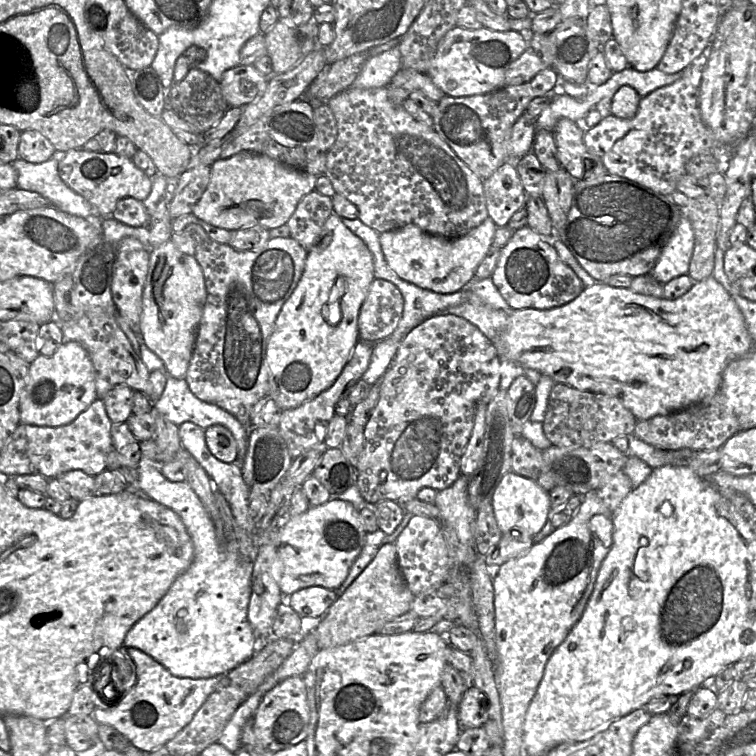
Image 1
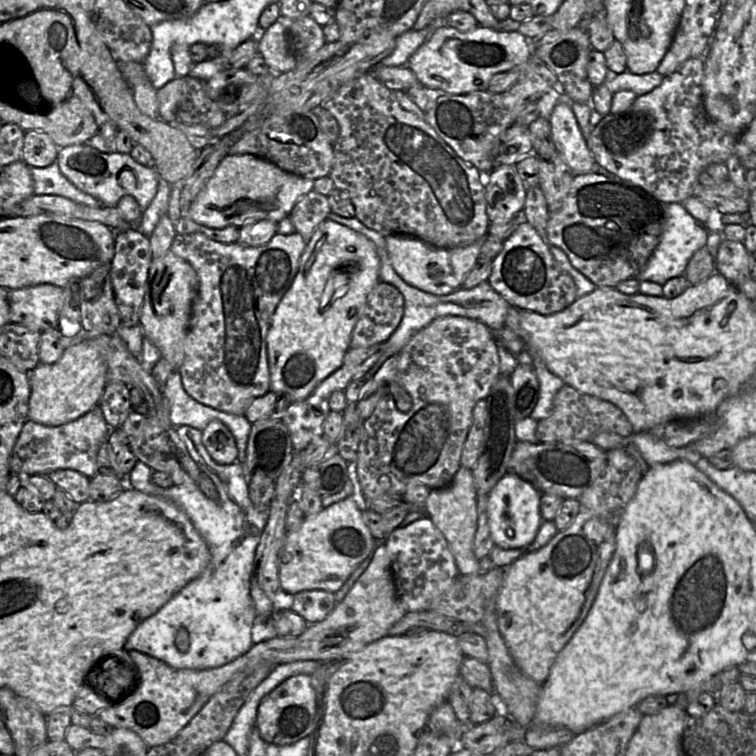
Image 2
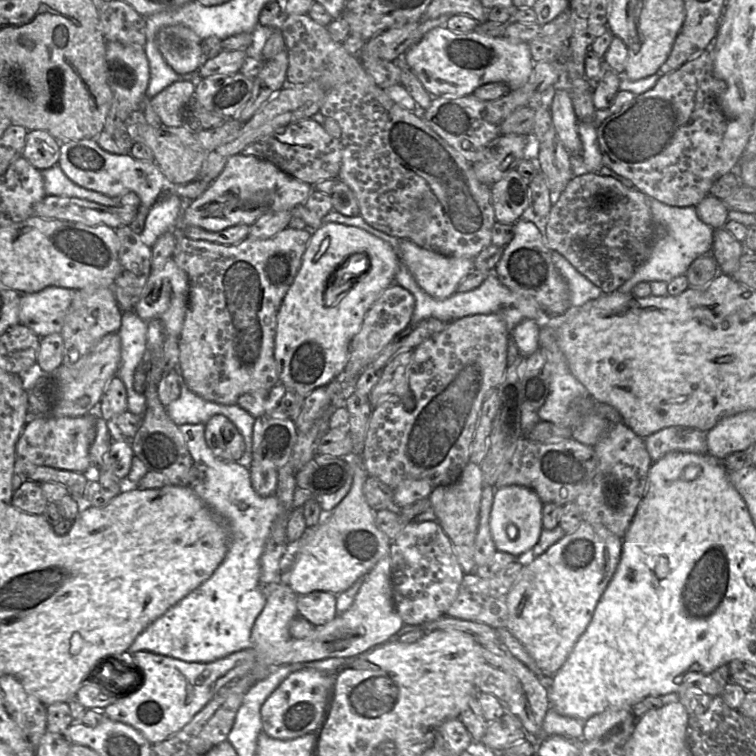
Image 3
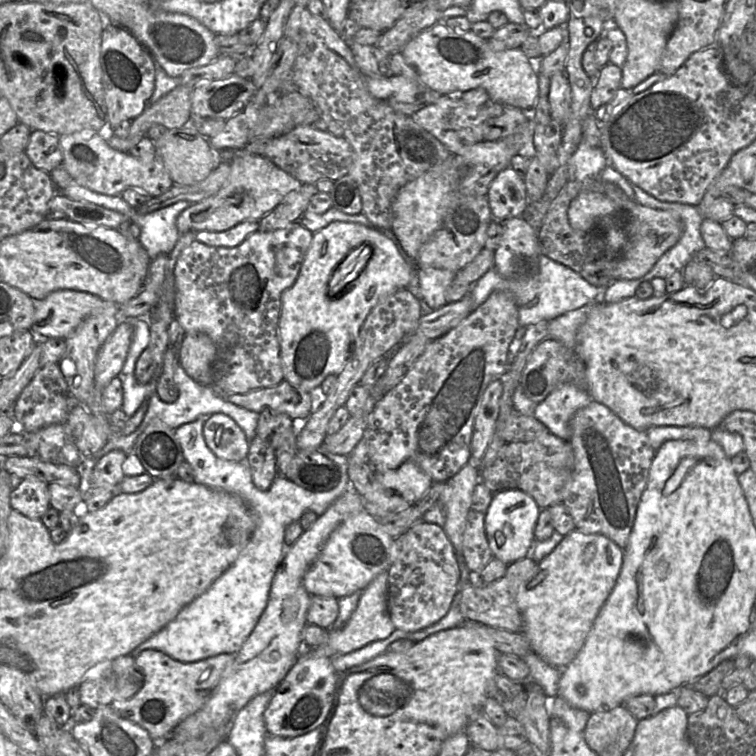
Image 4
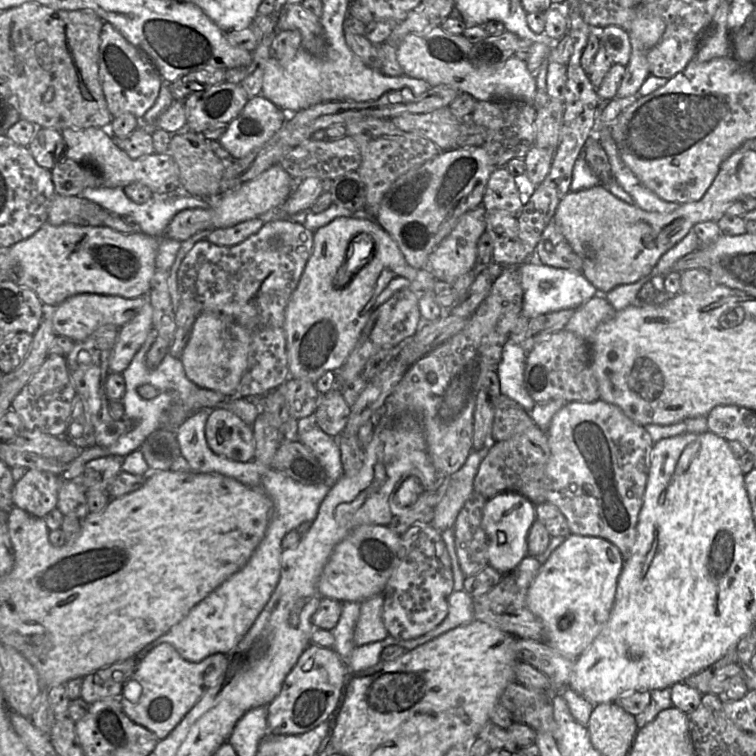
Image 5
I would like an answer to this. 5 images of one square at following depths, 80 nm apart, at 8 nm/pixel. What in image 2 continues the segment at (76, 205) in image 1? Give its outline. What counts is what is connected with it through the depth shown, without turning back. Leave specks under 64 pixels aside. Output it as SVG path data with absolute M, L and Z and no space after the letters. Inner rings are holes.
M55 162L47 167L30 167L35 195L56 195L90 207L104 206L99 200L75 187L60 172Z

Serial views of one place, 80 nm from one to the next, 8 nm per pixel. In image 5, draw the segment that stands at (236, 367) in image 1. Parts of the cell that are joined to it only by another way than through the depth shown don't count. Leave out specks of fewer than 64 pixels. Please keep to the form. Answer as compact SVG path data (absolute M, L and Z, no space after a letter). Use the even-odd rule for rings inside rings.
M298 219L266 220L257 233L237 245L219 246L206 239L198 241L180 264L177 282L181 301L192 300L200 306L200 312L226 316L243 326L251 335L249 364L235 397L262 397L290 377L284 331L285 310L312 253L313 236L314 232Z

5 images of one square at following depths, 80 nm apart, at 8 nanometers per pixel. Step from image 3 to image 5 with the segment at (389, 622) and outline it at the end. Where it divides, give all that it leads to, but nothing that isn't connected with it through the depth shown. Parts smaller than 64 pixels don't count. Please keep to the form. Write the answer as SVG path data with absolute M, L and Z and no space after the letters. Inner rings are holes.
M383 593L361 602L358 621L354 630L355 646L383 640L389 634L383 622Z

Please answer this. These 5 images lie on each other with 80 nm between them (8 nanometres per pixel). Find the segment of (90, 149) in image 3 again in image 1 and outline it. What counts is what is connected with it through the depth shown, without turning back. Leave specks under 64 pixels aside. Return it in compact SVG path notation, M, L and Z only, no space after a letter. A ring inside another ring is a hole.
M78 148L58 155L60 178L71 190L85 198L99 217L111 217L117 202L123 198L131 197L143 202L151 192L152 178L137 168L132 159L115 152L91 152Z

